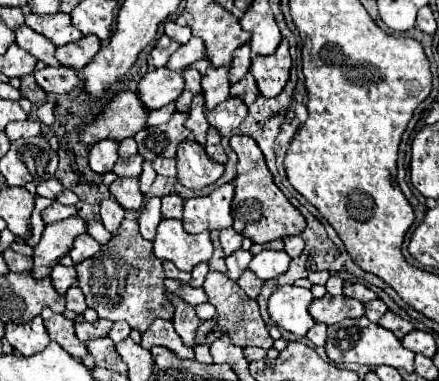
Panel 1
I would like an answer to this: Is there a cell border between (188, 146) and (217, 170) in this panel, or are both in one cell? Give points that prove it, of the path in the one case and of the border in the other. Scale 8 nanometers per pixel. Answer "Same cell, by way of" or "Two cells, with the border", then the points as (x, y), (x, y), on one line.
Same cell, by way of (202, 164)

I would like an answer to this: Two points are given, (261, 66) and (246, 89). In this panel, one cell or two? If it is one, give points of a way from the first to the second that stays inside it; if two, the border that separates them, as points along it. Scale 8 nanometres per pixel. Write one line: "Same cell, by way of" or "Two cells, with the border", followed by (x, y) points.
Two cells, with the border (249, 72), (253, 76), (254, 82), (257, 84), (258, 94), (260, 96)

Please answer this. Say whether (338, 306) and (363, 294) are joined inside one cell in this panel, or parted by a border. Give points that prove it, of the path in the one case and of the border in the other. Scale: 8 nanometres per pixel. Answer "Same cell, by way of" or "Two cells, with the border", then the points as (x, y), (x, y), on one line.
Two cells, with the border (342, 294), (346, 298), (356, 299), (358, 302), (364, 304)

